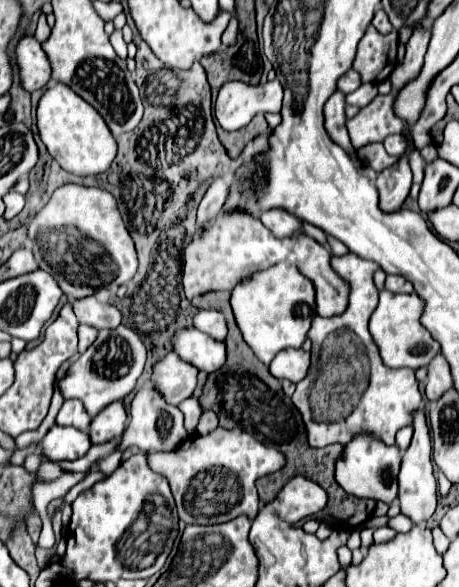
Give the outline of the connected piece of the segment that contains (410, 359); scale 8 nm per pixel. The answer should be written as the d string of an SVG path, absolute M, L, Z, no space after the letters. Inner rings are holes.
M393 292L379 294L379 304L369 320L369 332L375 344L379 346L385 366L417 370L419 366L427 366L439 352L439 344L419 324L421 312L423 312L423 300L415 294L393 294Z

